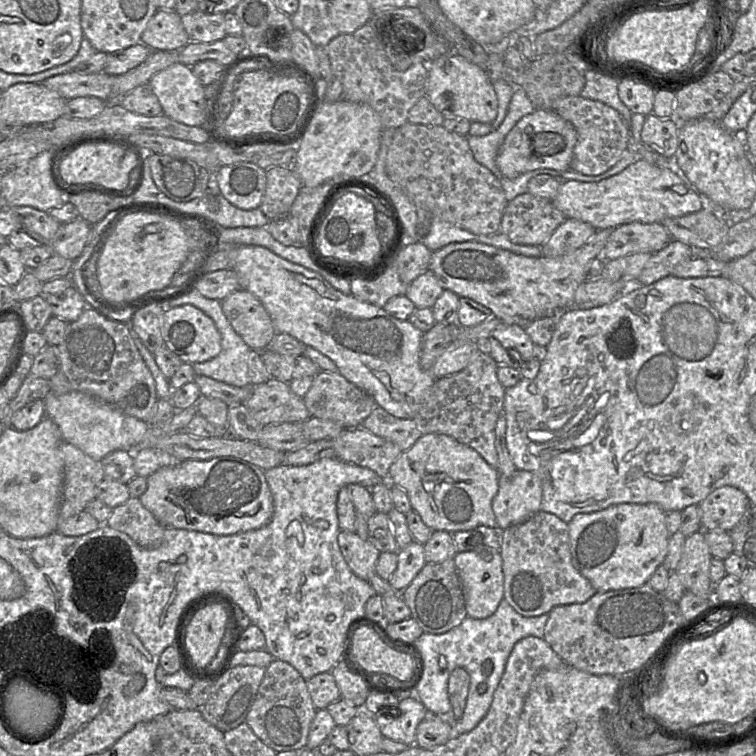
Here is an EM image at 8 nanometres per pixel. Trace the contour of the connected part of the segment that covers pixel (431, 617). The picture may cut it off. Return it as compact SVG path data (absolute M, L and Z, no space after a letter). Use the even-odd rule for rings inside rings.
M453 559L426 563L409 586L401 592L401 597L410 608L411 617L425 633L446 633L468 616L463 586Z

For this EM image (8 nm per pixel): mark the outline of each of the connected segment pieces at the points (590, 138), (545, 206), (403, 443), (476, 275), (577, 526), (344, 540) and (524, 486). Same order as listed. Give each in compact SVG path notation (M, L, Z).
M581 95L555 99L549 109L556 112L575 129L577 141L570 169L584 175L599 175L613 167L621 158L631 137L629 124L620 113L603 102Z
M526 192L508 202L500 232L515 244L541 246L565 219L552 200Z
M377 406L360 426L385 438L405 452L423 435L413 419L397 418Z
M598 230L583 246L558 257L527 257L474 241L451 243L432 252L428 269L434 273L444 289L487 307L504 324L516 324L525 329L536 319L558 317L559 311L569 306L575 291L586 280L591 262L601 257L612 230Z
M620 503L591 513L578 513L568 523L572 564L597 592L639 587L645 584L668 552L666 514L656 503Z
M341 530L337 541L347 565L356 576L368 581L376 574L381 552L369 540L360 538L356 532Z
M516 470L511 476L499 477L499 489L492 501L497 527L505 530L510 526L521 524L540 510L543 489L540 478L533 472Z

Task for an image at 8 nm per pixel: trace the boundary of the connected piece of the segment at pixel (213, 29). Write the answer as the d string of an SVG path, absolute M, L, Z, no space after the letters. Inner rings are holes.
M199 10L181 17L190 42L212 43L226 36L224 14L207 14Z

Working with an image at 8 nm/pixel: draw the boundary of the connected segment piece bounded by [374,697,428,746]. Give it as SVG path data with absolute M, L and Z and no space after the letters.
M409 697L399 702L397 716L395 708L389 708L389 715L374 716L385 738L400 741L408 746L416 743L416 728L427 717L428 711L417 697Z

